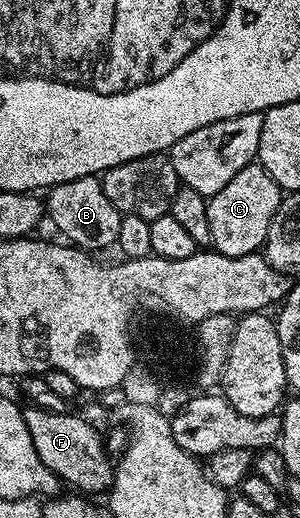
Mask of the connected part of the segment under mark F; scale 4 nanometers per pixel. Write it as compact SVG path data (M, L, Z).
M32 405L24 406L22 412L37 455L64 484L72 483L75 486L72 488L83 493L103 493L114 485L116 464L105 446L104 436L99 436L93 424L86 423L79 415L46 411Z

